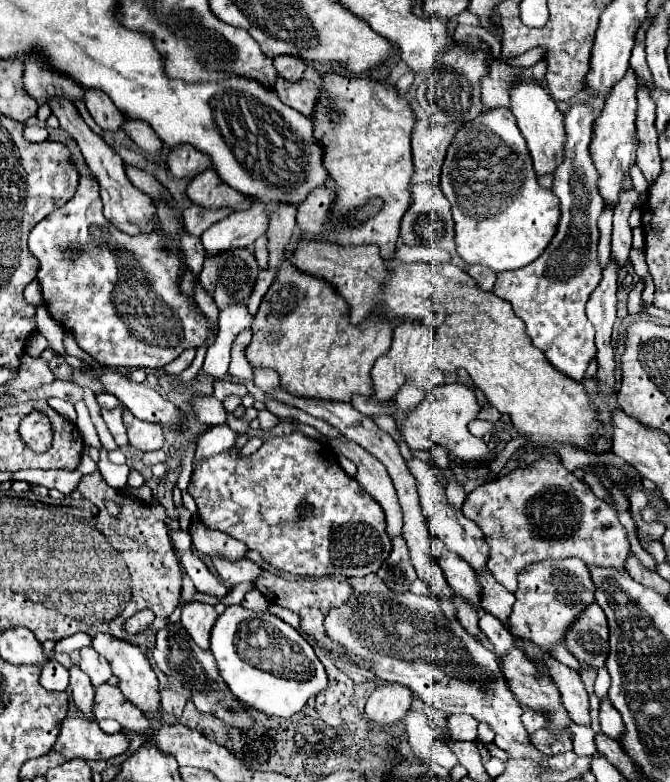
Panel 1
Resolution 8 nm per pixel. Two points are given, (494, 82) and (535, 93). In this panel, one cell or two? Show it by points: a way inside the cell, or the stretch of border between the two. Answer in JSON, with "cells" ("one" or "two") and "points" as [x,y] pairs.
{"cells":"two","points":[[510,108],[510,88],[513,83],[516,83],[516,80],[521,80],[522,78],[525,78],[535,80],[539,83],[543,83]]}

